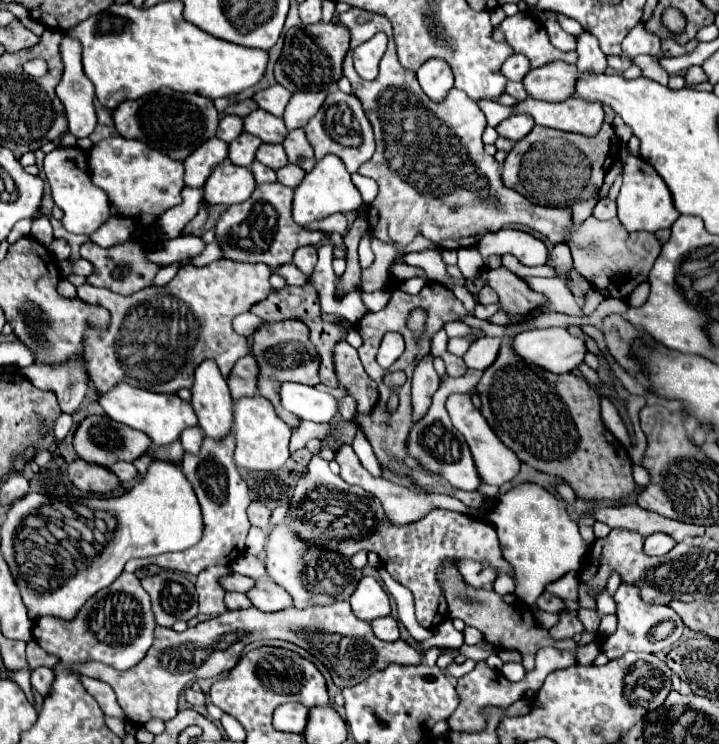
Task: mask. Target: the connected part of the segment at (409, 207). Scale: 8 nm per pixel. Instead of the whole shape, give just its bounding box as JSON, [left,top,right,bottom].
[339,8,661,301]

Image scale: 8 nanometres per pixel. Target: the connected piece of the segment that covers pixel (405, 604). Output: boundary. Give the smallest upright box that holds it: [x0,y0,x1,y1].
[377,565,433,641]

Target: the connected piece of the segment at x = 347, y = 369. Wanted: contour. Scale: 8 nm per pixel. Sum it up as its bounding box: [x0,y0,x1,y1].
[335,341,379,415]

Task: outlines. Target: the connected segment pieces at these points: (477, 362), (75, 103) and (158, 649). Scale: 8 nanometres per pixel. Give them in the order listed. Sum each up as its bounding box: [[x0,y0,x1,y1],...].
[[463,337,501,371],[57,35,97,139],[73,601,421,727]]

